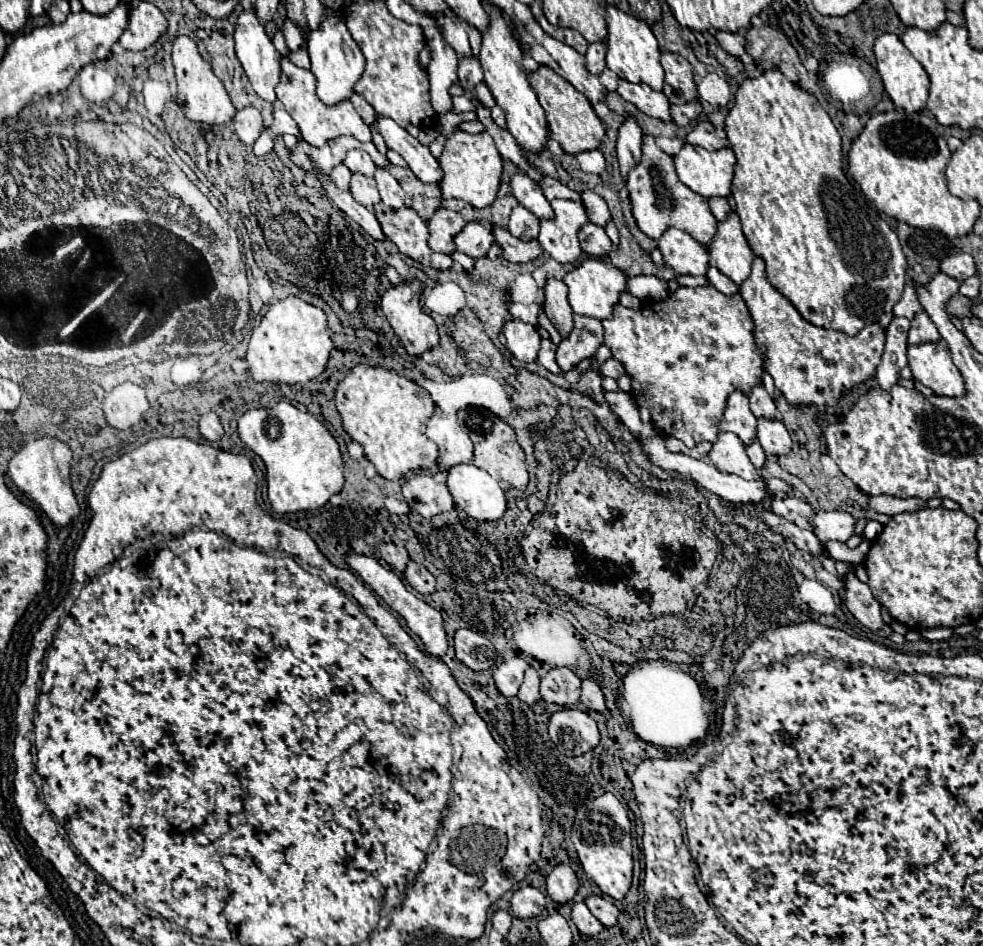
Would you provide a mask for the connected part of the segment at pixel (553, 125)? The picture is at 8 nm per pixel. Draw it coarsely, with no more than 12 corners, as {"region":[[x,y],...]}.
{"region":[[549,66],[529,74],[549,136],[567,154],[597,150],[589,100]]}

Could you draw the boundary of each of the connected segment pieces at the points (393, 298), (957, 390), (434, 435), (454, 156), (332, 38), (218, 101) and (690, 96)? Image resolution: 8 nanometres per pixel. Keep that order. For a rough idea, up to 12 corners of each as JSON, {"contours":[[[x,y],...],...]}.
{"contours":[[[421,282],[389,288],[381,300],[411,356],[439,344],[437,324],[419,306]],[[945,344],[907,350],[913,378],[937,396],[963,396]],[[436,407],[427,436],[439,448],[439,470],[473,460],[473,442]],[[455,130],[439,164],[443,198],[485,208],[503,160],[487,132]],[[337,12],[307,40],[317,98],[349,100],[365,56]],[[191,38],[173,42],[177,104],[201,124],[235,116]],[[665,52],[663,94],[671,104],[697,98],[691,64]]]}

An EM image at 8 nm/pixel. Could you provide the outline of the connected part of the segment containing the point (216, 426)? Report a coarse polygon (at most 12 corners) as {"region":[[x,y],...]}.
{"region":[[217,414],[201,416],[199,432],[209,442],[223,438]]}

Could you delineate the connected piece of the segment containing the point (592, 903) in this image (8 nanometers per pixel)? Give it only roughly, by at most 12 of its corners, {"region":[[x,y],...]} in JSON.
{"region":[[601,896],[585,898],[605,928],[617,924],[619,908]]}

